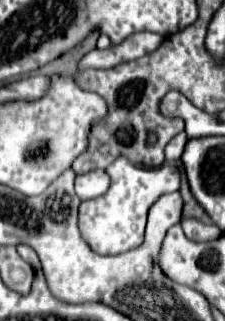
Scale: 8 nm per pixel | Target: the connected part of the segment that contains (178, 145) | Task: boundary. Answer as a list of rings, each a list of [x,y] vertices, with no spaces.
[[[185,132],[177,134],[177,136],[165,146],[165,160],[167,160],[167,162],[175,162],[175,160],[179,160],[181,154],[183,154],[185,144],[187,144],[187,134],[185,134]]]

